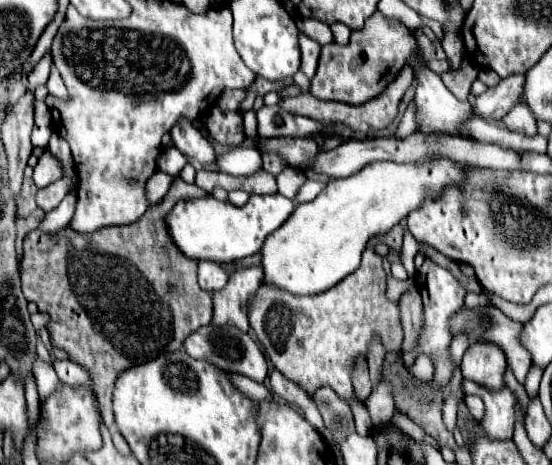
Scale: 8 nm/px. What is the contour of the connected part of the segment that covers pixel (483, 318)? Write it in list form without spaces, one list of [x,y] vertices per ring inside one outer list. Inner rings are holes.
[[[463,307],[461,313],[455,313],[455,319],[451,319],[451,329],[453,335],[465,331],[471,343],[475,343],[477,339],[499,343],[507,355],[507,363],[511,365],[517,381],[521,385],[525,383],[531,357],[527,357],[527,349],[519,345],[519,329],[523,329],[523,323],[505,317],[497,307],[485,307],[481,311]]]

